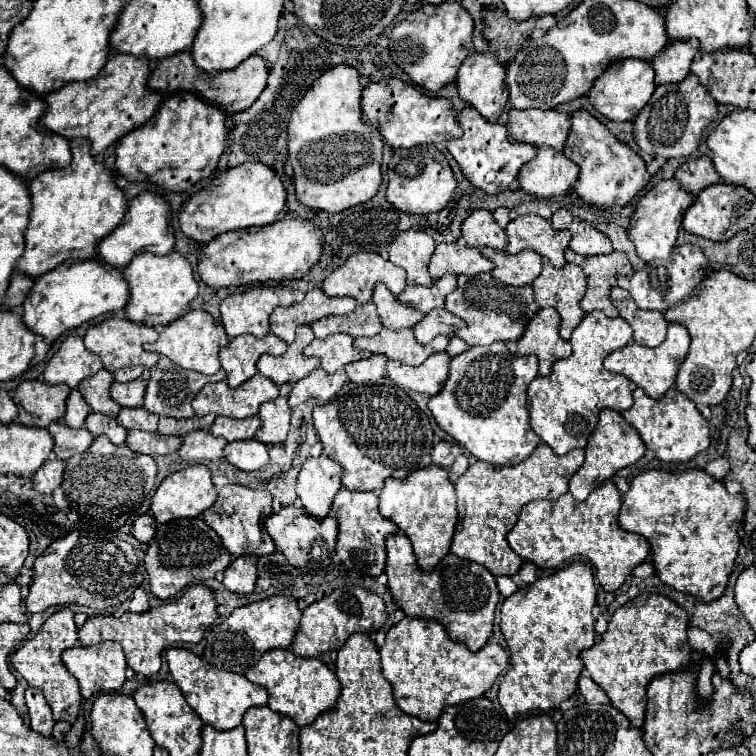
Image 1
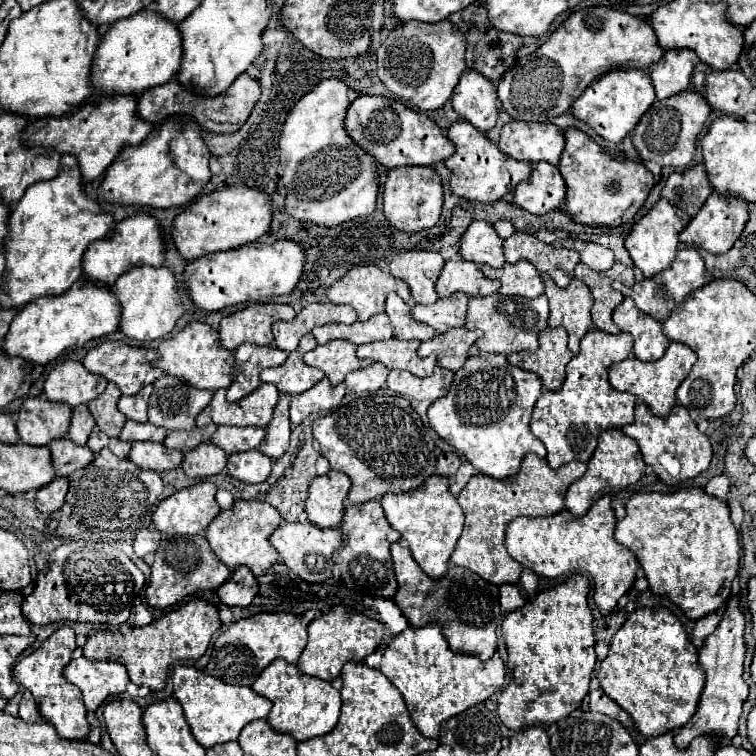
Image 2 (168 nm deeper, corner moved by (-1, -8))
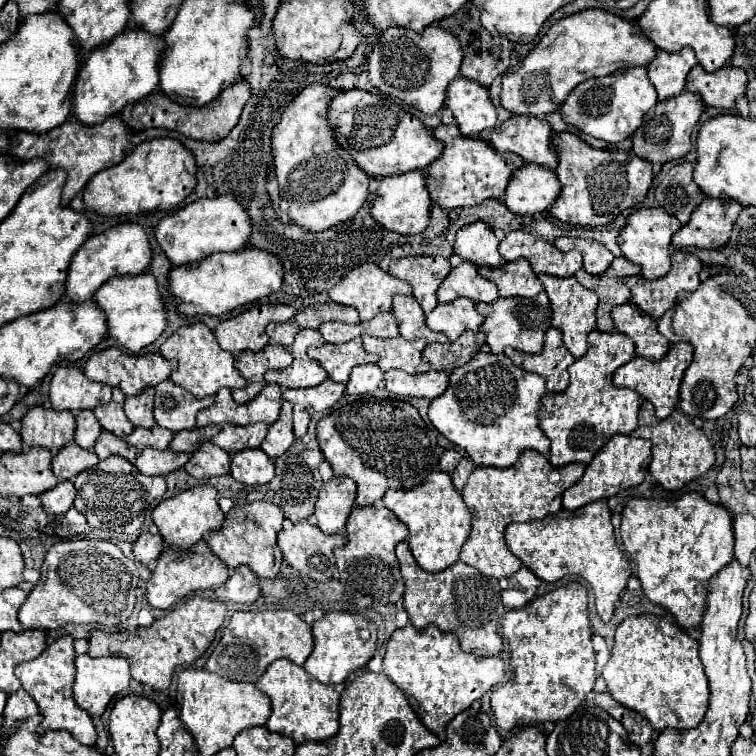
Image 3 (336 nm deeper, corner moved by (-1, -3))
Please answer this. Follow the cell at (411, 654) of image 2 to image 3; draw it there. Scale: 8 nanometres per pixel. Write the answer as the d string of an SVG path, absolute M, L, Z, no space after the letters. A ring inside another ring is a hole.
M431 623L425 629L407 625L391 635L385 647L383 673L389 675L391 681L403 691L421 723L441 741L445 741L445 725L457 713L465 711L473 701L481 699L491 687L499 685L505 669L501 657L465 653L459 647L455 633L443 633Z

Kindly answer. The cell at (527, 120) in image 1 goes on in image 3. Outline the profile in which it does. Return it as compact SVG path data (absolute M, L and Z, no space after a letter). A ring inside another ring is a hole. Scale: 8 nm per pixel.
M513 115L491 133L491 145L499 151L517 153L525 163L557 167L557 153L551 145L553 129L541 117Z

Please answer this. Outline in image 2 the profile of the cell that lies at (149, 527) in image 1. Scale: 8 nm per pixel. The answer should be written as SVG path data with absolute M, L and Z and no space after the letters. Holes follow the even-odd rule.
M141 530L135 538L135 554L139 558L147 556L147 554L153 554L157 548L159 548L159 542L161 542L161 534L157 530Z

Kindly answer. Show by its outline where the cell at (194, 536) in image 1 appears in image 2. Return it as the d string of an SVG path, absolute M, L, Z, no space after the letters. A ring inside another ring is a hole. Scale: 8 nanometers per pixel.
M175 536L175 538L163 538L159 550L155 552L155 562L151 566L149 584L145 590L147 604L157 610L165 610L177 602L181 602L185 596L195 594L199 590L217 590L223 582L227 582L231 576L231 570L217 560L213 550L209 548L209 542L205 536Z

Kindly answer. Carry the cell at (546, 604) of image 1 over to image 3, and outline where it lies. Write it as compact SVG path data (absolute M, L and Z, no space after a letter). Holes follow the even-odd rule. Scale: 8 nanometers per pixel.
M579 581L535 597L521 609L507 611L501 621L511 649L513 681L499 685L491 695L495 721L509 731L517 725L537 725L569 717L595 683L595 651L587 613L587 591Z

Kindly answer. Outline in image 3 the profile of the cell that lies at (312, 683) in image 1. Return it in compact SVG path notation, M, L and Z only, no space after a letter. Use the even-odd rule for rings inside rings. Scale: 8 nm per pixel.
M285 659L275 661L255 683L271 699L271 717L267 727L273 733L291 737L297 745L305 741L323 741L337 733L339 729L339 693L333 685L325 685L309 675L303 667L293 665Z

